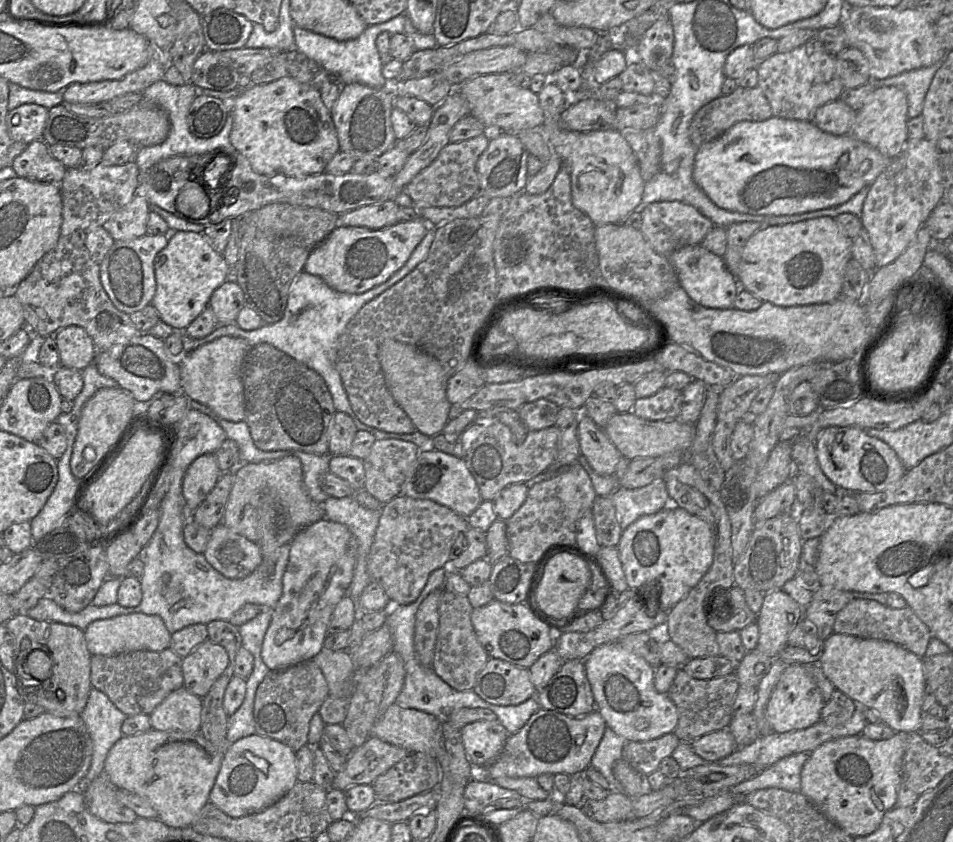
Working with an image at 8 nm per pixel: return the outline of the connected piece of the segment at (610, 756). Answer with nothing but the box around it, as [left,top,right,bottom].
[590,727,627,792]

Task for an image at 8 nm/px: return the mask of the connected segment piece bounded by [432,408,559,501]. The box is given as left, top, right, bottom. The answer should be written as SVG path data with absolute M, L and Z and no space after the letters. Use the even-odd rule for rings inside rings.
M494 408L489 411L478 412L475 420L463 431L455 443L450 443L443 433L434 436L432 442L435 450L463 458L478 485L481 499L483 501L494 501L507 486L526 483L553 464L558 452L558 435L559 431L555 426L528 431L517 410Z

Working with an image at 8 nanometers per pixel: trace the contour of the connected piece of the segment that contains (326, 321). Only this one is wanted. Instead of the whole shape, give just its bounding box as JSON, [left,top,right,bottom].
[182,228,435,447]

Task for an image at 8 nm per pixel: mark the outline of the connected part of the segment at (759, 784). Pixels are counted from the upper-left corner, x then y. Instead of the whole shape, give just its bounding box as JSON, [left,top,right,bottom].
[730,753,810,802]

